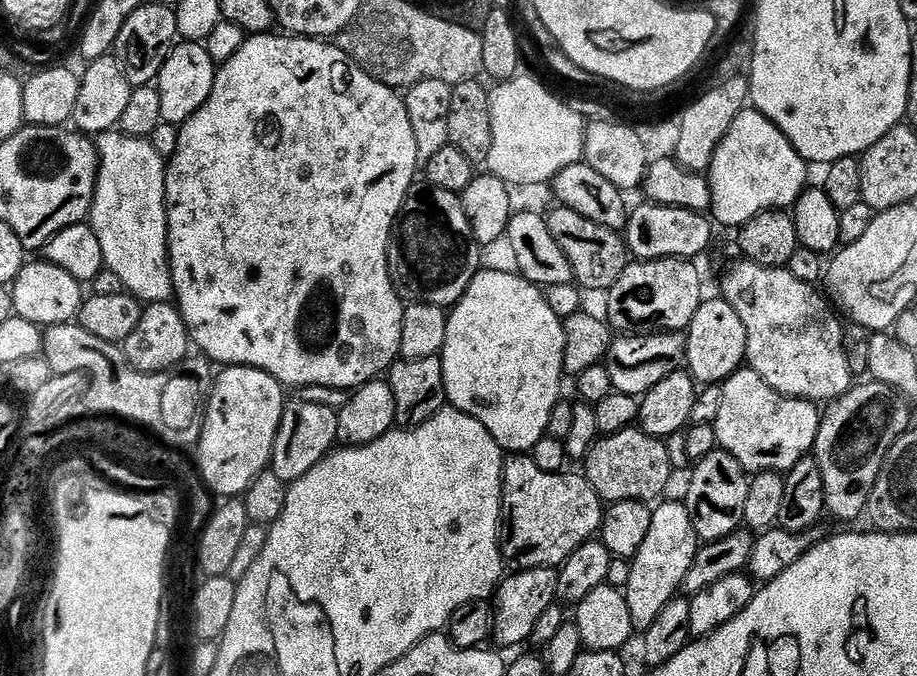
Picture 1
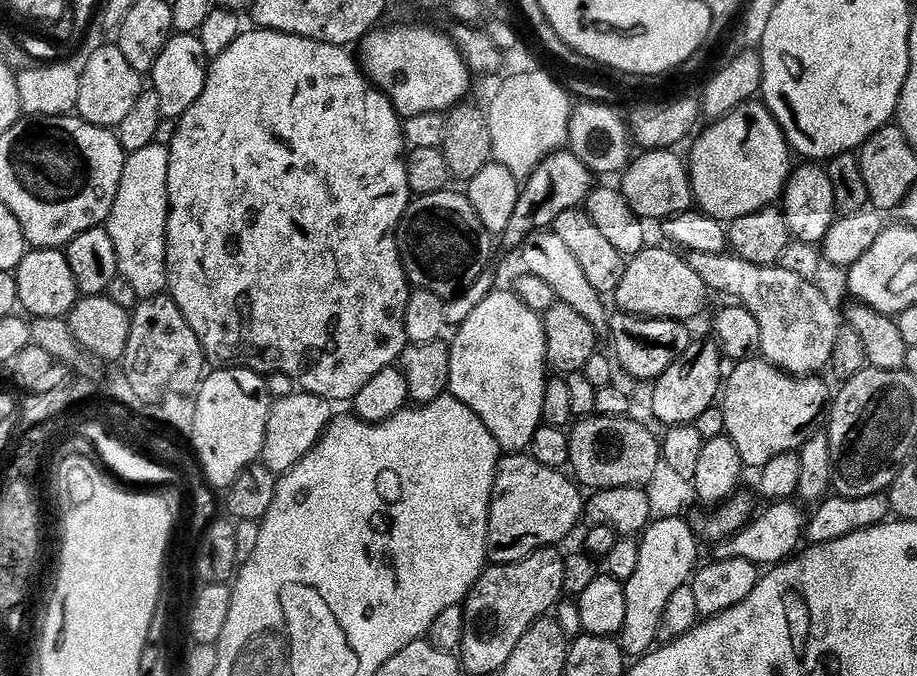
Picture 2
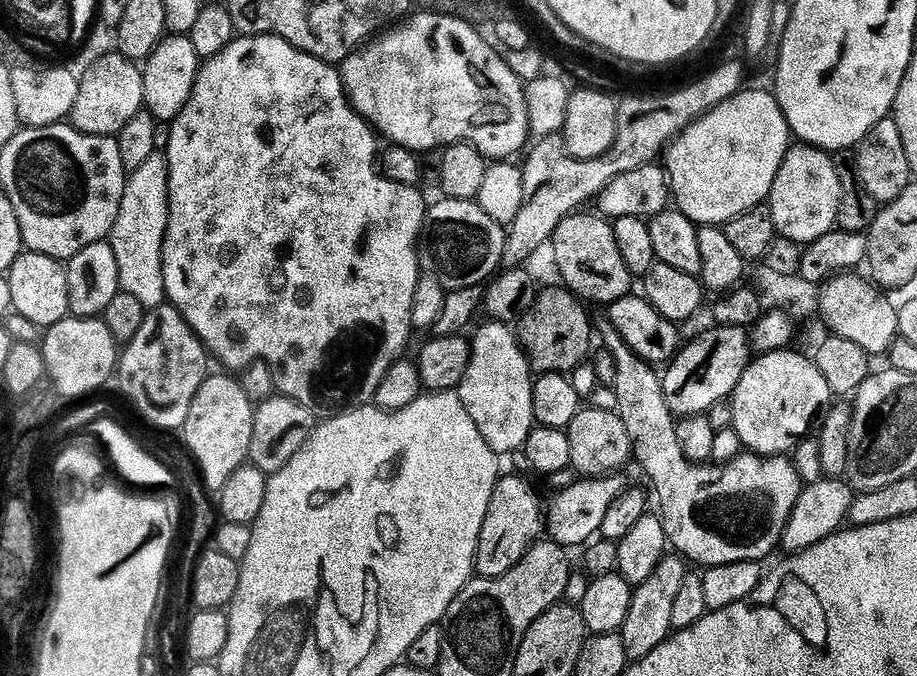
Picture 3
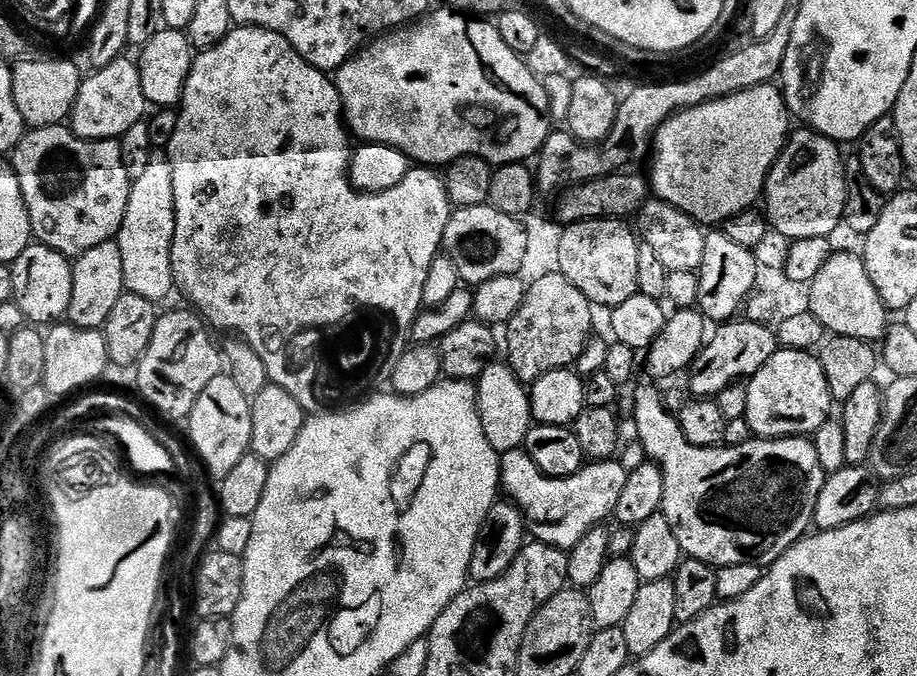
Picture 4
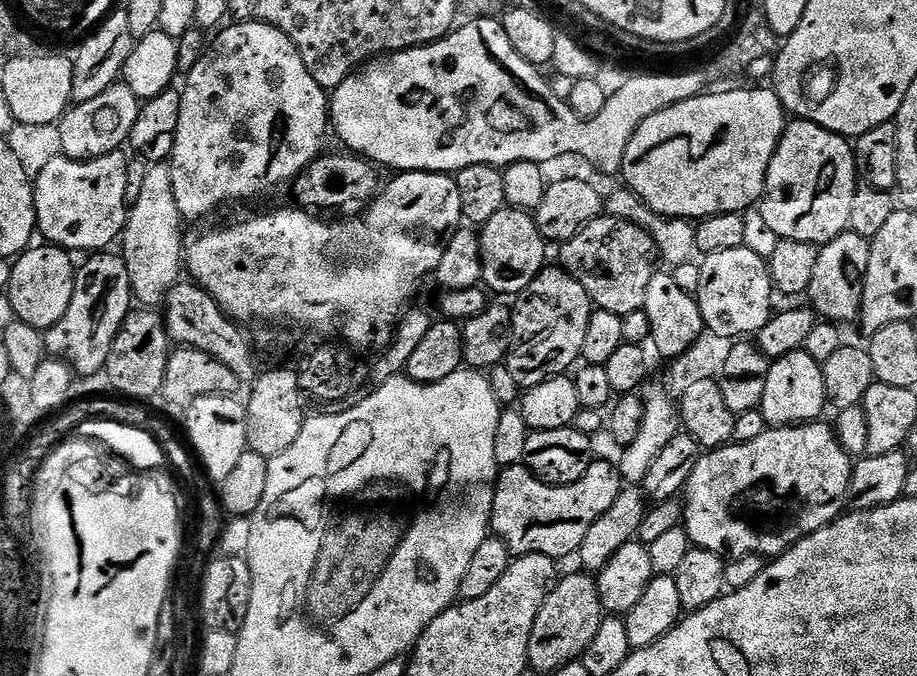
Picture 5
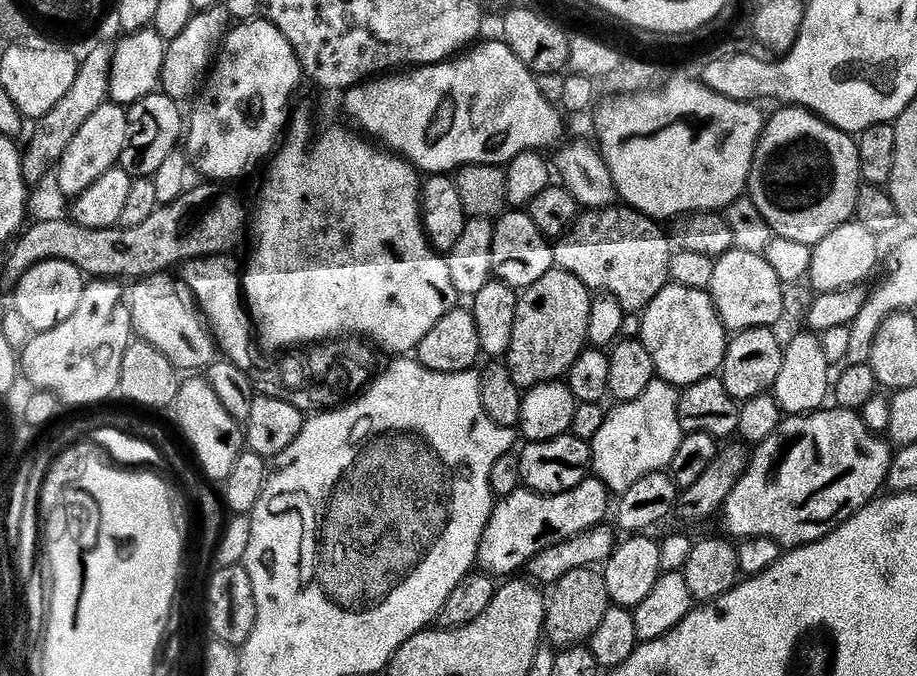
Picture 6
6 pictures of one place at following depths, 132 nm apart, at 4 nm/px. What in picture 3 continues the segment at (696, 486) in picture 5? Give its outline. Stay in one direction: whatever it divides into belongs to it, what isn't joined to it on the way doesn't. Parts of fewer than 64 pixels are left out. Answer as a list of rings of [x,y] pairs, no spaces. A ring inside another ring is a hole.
[[[611,326],[605,327],[603,347],[612,353],[616,363],[616,380],[614,387],[618,394],[618,413],[621,422],[626,426],[628,436],[632,439],[632,455],[635,463],[644,467],[646,475],[652,479],[656,487],[656,496],[660,499],[660,519],[669,545],[687,561],[694,561],[702,568],[714,565],[726,565],[730,562],[744,559],[741,549],[728,548],[728,544],[720,544],[716,536],[708,536],[708,532],[700,532],[696,524],[692,524],[691,500],[696,500],[696,484],[710,486],[714,482],[717,469],[701,466],[685,459],[680,447],[676,443],[676,427],[674,417],[664,401],[662,380],[654,373],[653,365],[635,356],[623,342],[620,335]]]

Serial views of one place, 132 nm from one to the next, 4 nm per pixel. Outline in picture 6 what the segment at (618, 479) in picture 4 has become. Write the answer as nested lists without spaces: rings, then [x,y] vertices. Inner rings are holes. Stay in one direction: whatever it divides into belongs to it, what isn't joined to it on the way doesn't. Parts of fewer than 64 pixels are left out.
[[[597,478],[583,480],[570,491],[557,496],[542,496],[531,490],[517,490],[509,496],[499,497],[486,522],[480,549],[476,551],[479,567],[496,578],[508,578],[519,573],[516,571],[527,560],[535,561],[536,556],[552,544],[570,540],[596,525],[603,525],[606,520],[604,515],[608,512],[608,498],[610,491]]]

